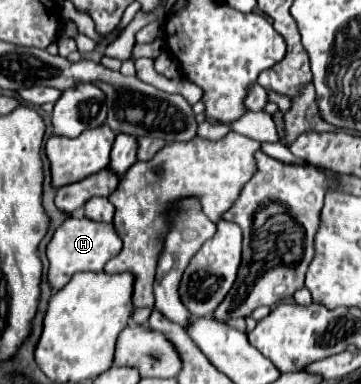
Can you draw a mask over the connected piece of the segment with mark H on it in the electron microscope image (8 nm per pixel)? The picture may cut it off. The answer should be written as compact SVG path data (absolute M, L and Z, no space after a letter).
M68 217L54 233L46 253L50 261L48 269L48 281L52 289L62 289L70 277L78 271L102 271L104 265L116 257L122 249L122 239L118 237L116 229L112 223L100 223L100 221L90 221L88 217Z

